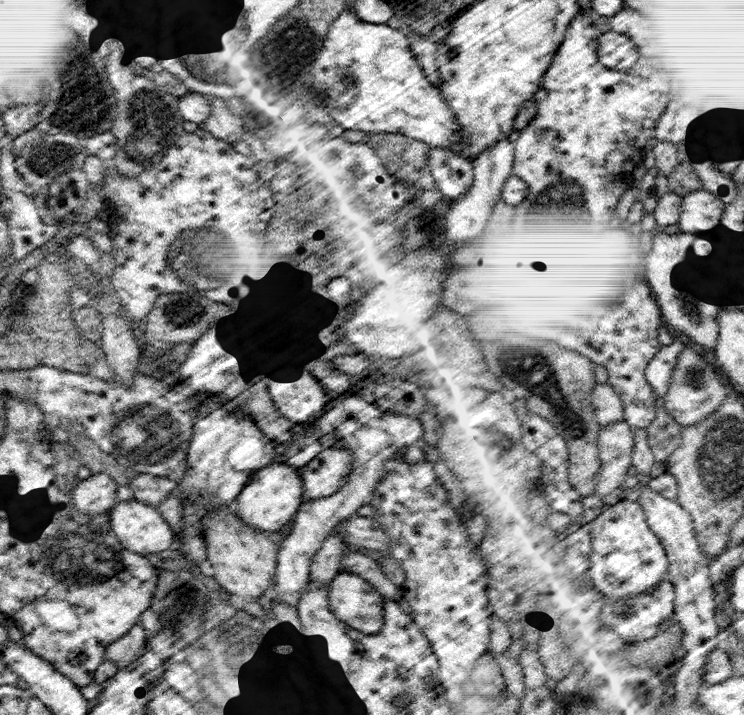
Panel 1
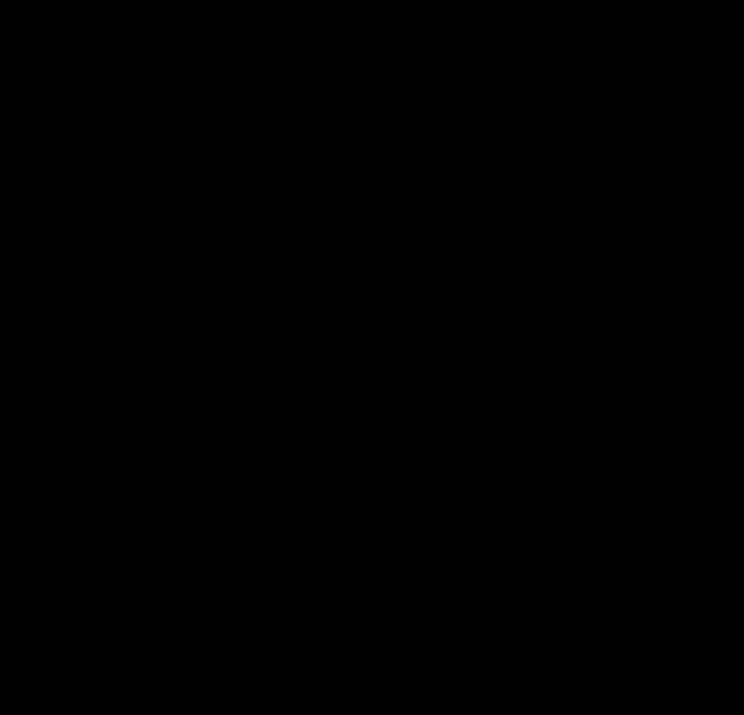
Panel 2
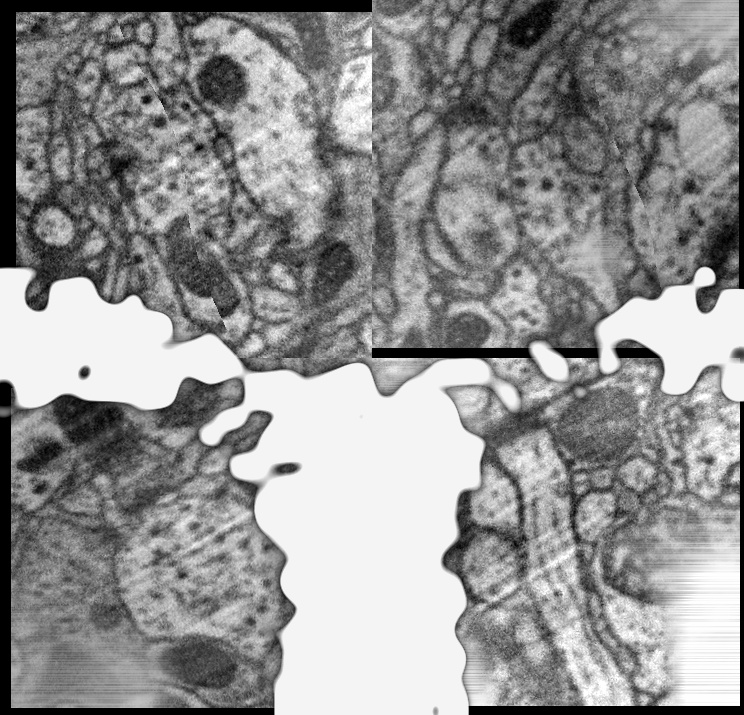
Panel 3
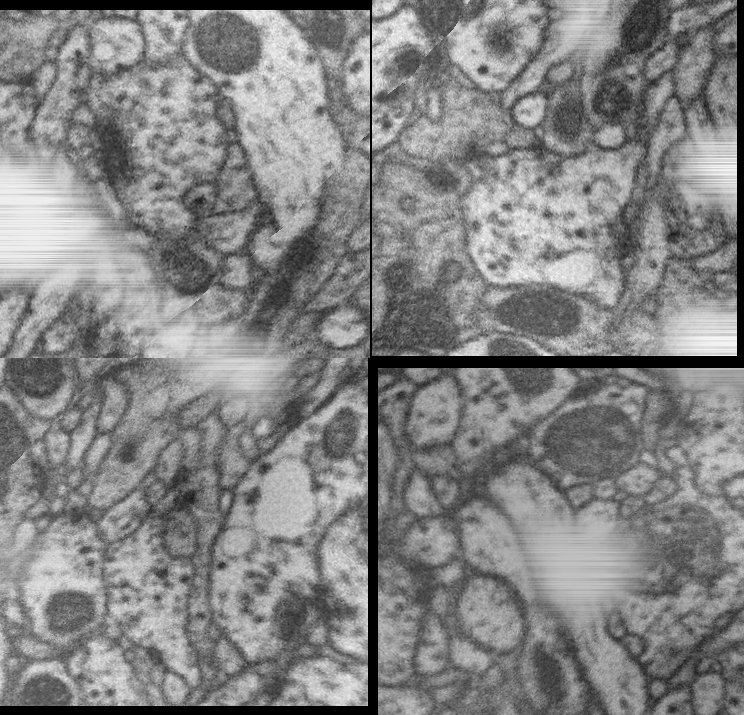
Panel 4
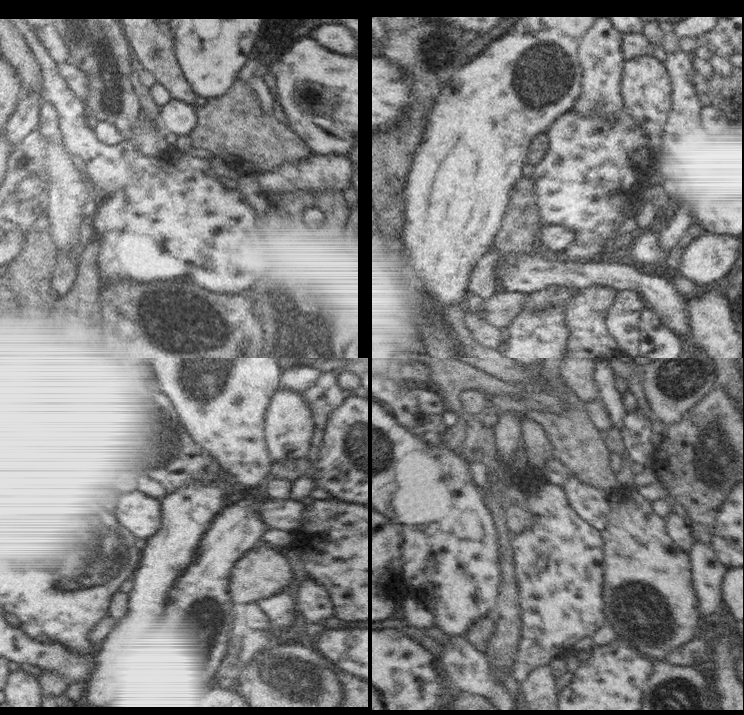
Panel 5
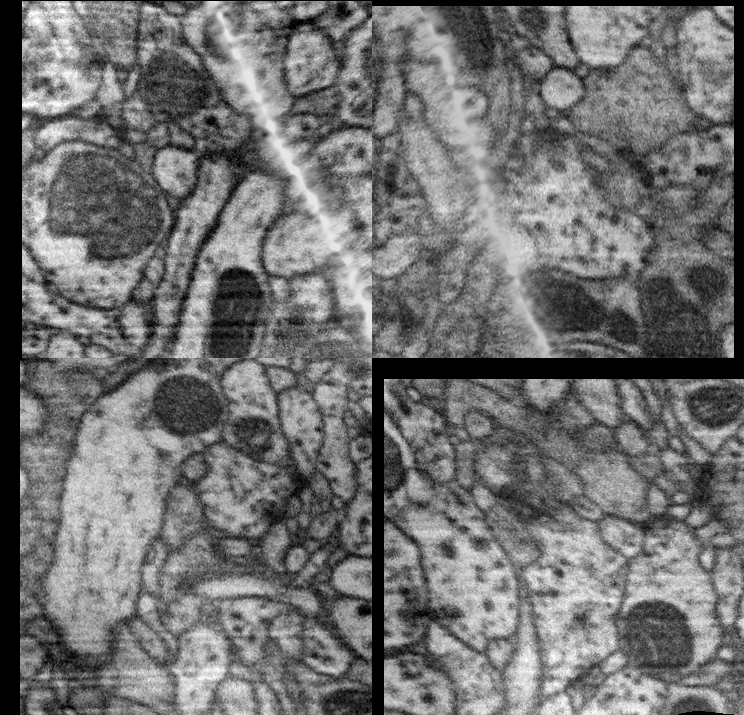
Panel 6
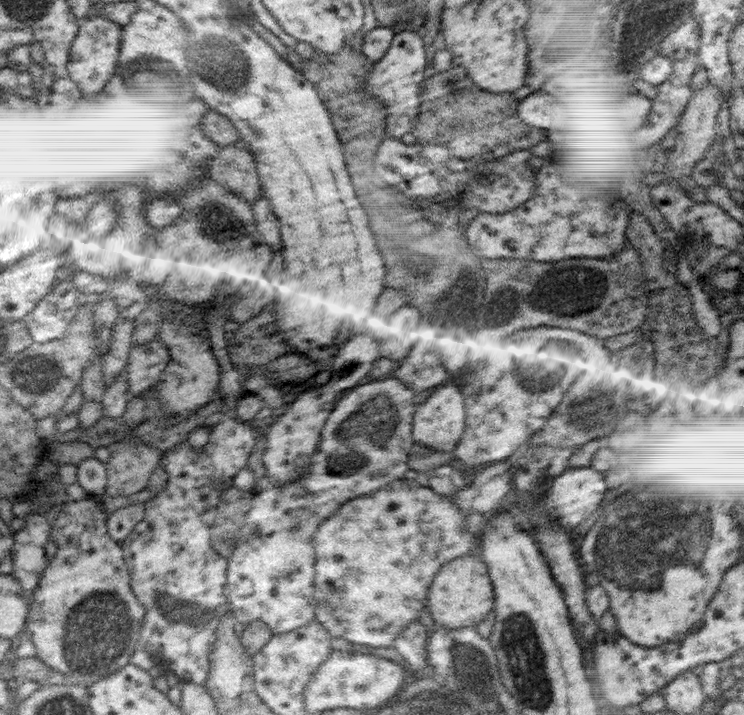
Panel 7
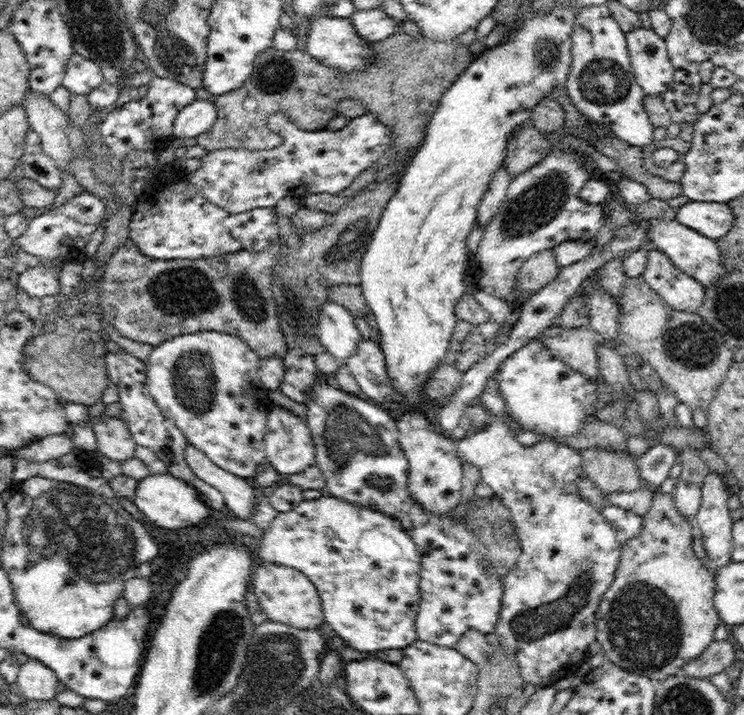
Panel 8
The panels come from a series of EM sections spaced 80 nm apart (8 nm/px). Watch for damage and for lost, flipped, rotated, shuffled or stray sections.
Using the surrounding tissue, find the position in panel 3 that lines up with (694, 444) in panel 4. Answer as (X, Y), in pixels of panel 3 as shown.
(690, 429)

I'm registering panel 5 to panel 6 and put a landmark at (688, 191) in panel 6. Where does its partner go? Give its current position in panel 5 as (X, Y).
(305, 207)

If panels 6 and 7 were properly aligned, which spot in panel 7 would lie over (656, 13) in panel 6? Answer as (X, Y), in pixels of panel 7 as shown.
(441, 39)

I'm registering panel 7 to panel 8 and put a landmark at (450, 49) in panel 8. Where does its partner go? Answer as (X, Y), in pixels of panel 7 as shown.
(323, 73)

